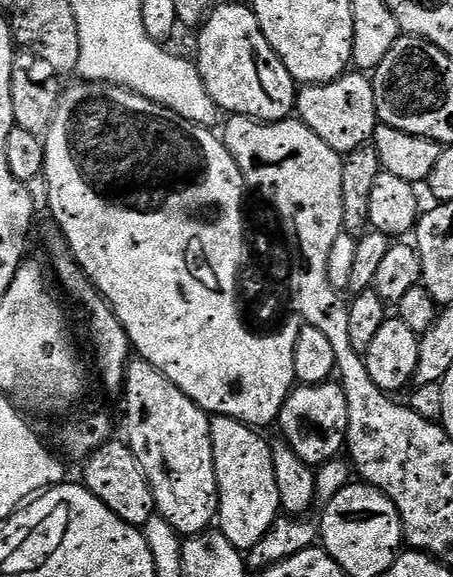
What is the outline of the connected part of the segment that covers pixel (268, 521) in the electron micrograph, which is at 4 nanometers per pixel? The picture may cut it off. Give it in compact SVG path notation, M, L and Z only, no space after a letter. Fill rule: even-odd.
M233 417L211 418L214 471L220 492L218 529L241 551L249 551L268 531L276 518L281 516L278 483L274 483L272 447L259 437L251 425L243 425Z

